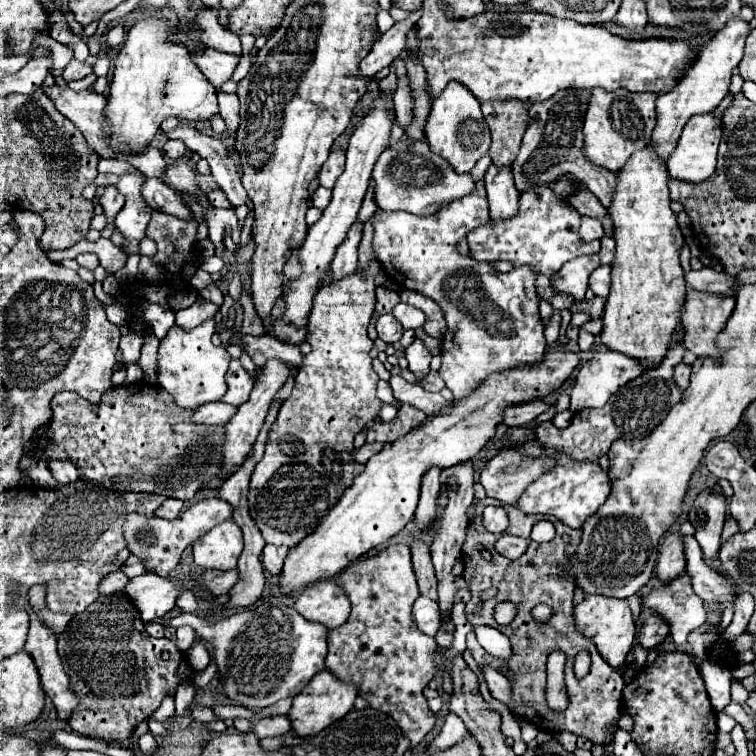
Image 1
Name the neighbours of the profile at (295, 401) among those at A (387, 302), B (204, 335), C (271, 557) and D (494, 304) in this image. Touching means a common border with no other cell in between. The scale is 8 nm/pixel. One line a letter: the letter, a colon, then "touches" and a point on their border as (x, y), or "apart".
A: touches (375, 299)
B: apart
C: touches (279, 544)
D: touches (379, 262)

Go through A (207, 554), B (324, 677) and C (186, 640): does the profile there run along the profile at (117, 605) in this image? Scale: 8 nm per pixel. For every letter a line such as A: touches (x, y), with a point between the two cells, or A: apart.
A: apart
B: apart
C: touches (177, 646)

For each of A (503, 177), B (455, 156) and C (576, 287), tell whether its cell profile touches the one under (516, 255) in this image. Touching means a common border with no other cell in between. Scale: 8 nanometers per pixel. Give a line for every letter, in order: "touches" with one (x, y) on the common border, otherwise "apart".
A: touches (511, 217)
B: apart
C: touches (560, 268)

